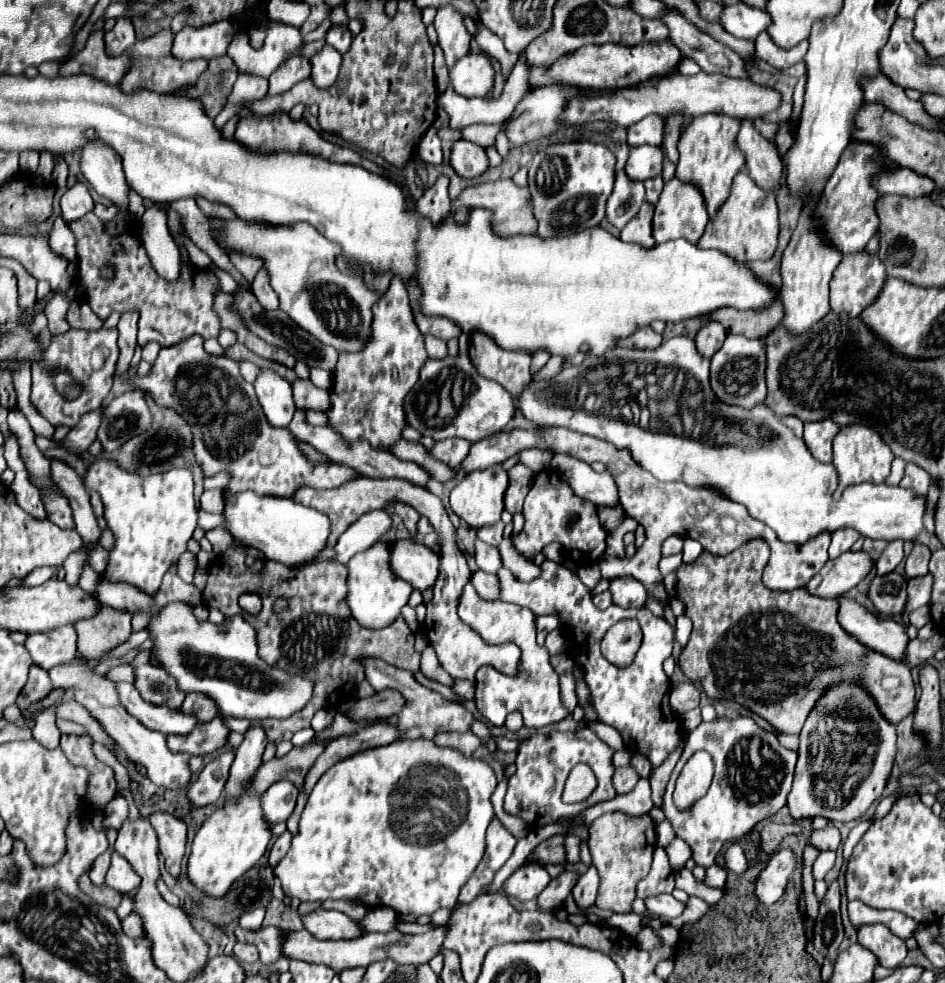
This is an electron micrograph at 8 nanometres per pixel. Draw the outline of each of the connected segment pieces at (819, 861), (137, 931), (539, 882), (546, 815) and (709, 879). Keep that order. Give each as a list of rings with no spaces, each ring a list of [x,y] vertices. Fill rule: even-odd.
[[[820,853],[812,865],[812,875],[814,879],[824,879],[824,875],[834,867],[834,857],[836,853]]]
[[[132,911],[124,921],[122,921],[122,929],[128,937],[142,937],[144,935],[144,923],[142,923],[142,917]]]
[[[524,863],[504,883],[504,893],[516,897],[518,901],[530,901],[530,899],[536,899],[546,889],[548,883],[550,883],[550,875],[542,865]]]
[[[584,727],[584,733],[548,733],[548,735],[534,735],[530,739],[526,739],[520,747],[518,747],[518,757],[516,757],[516,773],[508,779],[508,793],[504,797],[504,811],[522,817],[528,825],[532,827],[544,827],[550,825],[562,817],[570,817],[570,815],[578,815],[584,809],[602,803],[602,801],[610,801],[616,797],[614,787],[610,785],[610,777],[614,773],[612,767],[612,755],[614,751],[596,737],[596,733],[588,727]],[[578,763],[586,763],[596,779],[598,779],[598,787],[592,791],[592,795],[576,805],[564,805],[562,803],[562,789],[566,783],[566,775],[570,773],[570,769]]]
[[[712,865],[710,869],[706,869],[706,879],[704,879],[704,883],[706,883],[708,887],[718,887],[718,889],[722,889],[724,883],[726,883],[726,869],[722,869],[722,867],[718,867],[718,865]]]

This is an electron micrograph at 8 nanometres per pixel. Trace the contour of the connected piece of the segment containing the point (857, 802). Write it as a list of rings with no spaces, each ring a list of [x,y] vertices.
[[[836,685],[822,697],[816,705],[814,713],[806,719],[806,725],[800,733],[800,749],[798,763],[794,773],[794,785],[788,793],[788,809],[794,819],[812,819],[824,817],[828,821],[854,821],[866,815],[870,805],[880,799],[892,765],[896,759],[896,725],[890,725],[882,715],[878,715],[878,707],[870,701],[870,695],[858,685]]]

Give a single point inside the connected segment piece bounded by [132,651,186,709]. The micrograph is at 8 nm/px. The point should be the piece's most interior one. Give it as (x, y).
(155, 685)

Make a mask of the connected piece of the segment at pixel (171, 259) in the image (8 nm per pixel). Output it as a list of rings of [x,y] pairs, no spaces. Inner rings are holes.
[[[158,207],[146,209],[140,225],[140,239],[146,245],[152,267],[164,279],[176,279],[180,273],[180,253],[166,229],[166,213]]]

